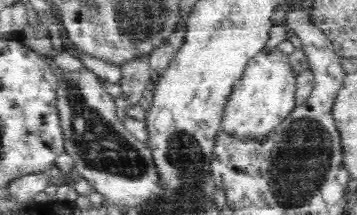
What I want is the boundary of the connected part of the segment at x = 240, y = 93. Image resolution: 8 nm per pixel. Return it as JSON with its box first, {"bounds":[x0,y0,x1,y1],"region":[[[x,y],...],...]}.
{"bounds":[221,48,297,137],"region":[[[264,48],[248,61],[242,78],[236,81],[224,110],[221,127],[239,135],[263,137],[278,126],[296,106],[297,74],[292,61],[280,48]]]}

